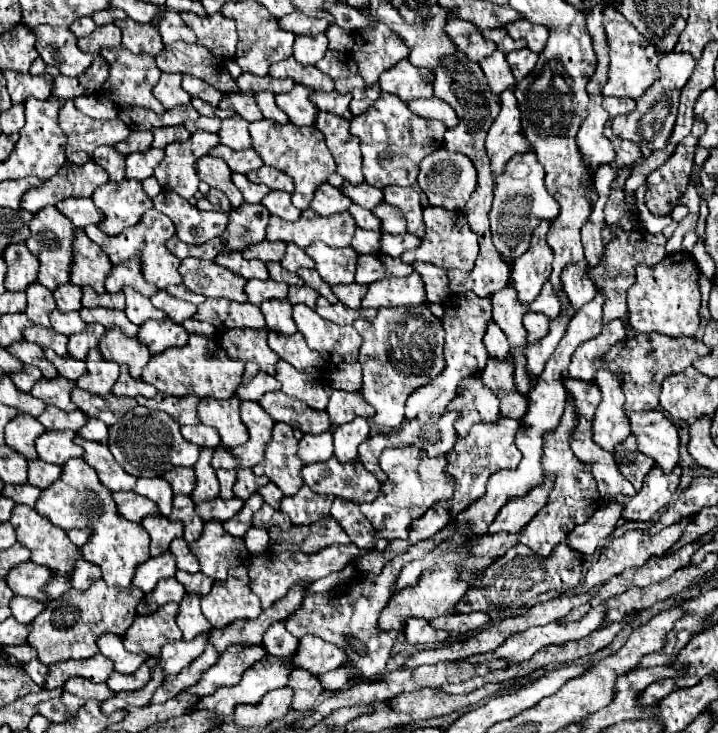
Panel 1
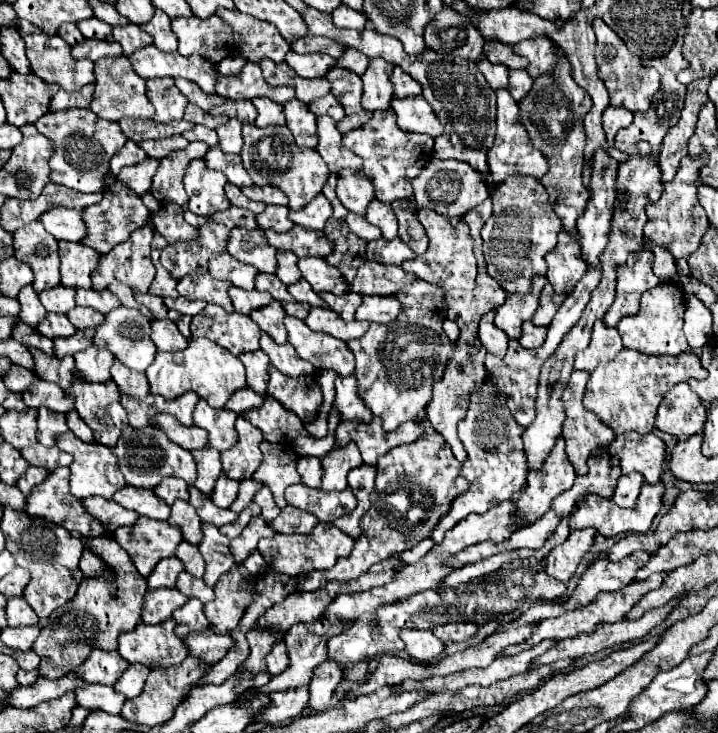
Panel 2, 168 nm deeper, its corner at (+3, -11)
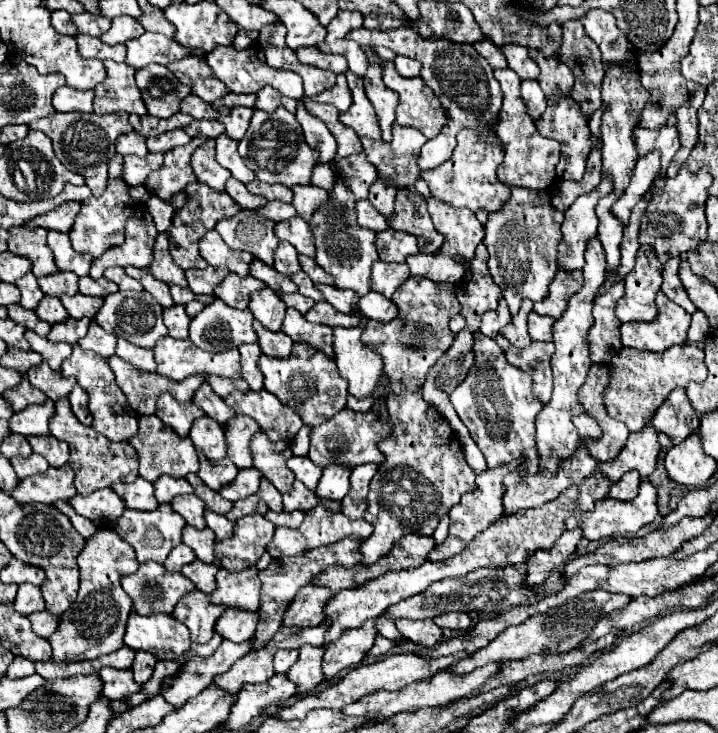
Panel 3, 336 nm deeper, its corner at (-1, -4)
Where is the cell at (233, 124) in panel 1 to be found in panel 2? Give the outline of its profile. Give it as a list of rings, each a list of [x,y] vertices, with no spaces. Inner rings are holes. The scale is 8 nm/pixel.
[[[230,119],[226,125],[218,127],[216,133],[220,137],[220,149],[224,153],[238,155],[242,151],[242,123],[238,119]]]

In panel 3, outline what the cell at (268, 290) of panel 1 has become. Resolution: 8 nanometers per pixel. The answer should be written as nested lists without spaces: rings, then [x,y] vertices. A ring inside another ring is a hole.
[[[228,274],[214,290],[214,296],[224,300],[228,306],[232,308],[238,308],[238,310],[244,310],[248,306],[248,300],[250,300],[250,294],[256,292],[256,290],[262,290],[266,288],[260,280],[252,278],[252,276],[236,276],[236,274]]]

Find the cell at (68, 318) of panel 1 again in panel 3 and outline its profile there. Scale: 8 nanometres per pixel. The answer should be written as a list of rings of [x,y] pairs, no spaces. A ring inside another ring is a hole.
[[[56,296],[42,298],[40,304],[36,306],[36,314],[40,316],[40,320],[46,320],[48,324],[56,324],[58,320],[68,318],[68,312],[64,312],[64,306]]]

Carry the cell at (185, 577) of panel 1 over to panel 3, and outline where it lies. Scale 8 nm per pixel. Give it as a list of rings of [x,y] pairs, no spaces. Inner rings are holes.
[[[194,560],[192,564],[186,564],[182,568],[182,574],[188,576],[196,588],[204,594],[212,594],[216,588],[216,572],[218,572],[218,564],[206,564],[202,560]]]

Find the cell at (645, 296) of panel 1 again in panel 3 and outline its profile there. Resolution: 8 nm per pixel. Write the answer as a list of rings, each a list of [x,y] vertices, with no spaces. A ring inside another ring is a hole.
[[[658,292],[656,304],[658,304],[660,316],[656,316],[656,320],[652,324],[622,324],[620,326],[620,340],[622,340],[624,348],[646,350],[646,352],[664,352],[670,346],[686,342],[686,332],[690,326],[690,314],[684,308],[680,308],[678,304],[674,304],[672,300],[668,300],[662,292]]]

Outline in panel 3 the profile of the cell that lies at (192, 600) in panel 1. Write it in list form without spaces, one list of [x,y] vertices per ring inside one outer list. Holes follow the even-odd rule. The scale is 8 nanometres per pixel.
[[[192,590],[192,592],[188,592],[188,596],[178,600],[172,616],[176,616],[176,620],[180,620],[182,624],[188,626],[192,642],[206,644],[212,638],[214,624],[224,610],[226,608],[212,604],[208,594],[204,594],[200,590]]]

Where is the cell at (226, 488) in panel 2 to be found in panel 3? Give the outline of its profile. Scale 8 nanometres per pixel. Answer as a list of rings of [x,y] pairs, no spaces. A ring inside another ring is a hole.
[[[198,452],[198,460],[200,460],[200,470],[198,470],[198,476],[202,478],[202,482],[206,486],[210,486],[212,490],[220,492],[220,488],[224,484],[230,484],[234,478],[236,478],[236,472],[238,468],[232,464],[232,460],[228,458],[222,458],[220,462],[212,462],[208,460],[202,452]]]

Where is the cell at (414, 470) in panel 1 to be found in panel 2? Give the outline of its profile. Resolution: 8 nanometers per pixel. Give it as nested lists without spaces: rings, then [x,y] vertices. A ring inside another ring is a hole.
[[[420,411],[418,419],[424,423],[426,431],[408,445],[400,445],[390,449],[386,455],[382,455],[376,463],[378,475],[376,475],[376,491],[370,497],[370,509],[368,513],[360,519],[362,533],[354,543],[352,555],[342,557],[336,561],[334,567],[324,569],[324,571],[304,571],[296,575],[298,589],[296,591],[316,591],[324,587],[330,581],[352,581],[358,579],[364,571],[368,571],[372,565],[392,557],[394,553],[412,549],[416,543],[428,537],[428,531],[436,525],[436,519],[448,511],[452,499],[456,495],[464,493],[468,489],[468,481],[460,477],[460,467],[462,463],[452,455],[448,443],[440,433],[432,429],[432,425],[422,419],[424,413]],[[398,489],[406,493],[406,509],[398,511]]]

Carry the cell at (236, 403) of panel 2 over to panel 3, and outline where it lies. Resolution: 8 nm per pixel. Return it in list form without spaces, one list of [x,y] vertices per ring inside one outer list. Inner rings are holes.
[[[204,374],[204,378],[208,380],[208,384],[212,386],[212,390],[218,394],[218,396],[228,396],[232,390],[248,390],[248,384],[244,384],[242,378],[222,378],[222,376],[216,376],[216,374]]]

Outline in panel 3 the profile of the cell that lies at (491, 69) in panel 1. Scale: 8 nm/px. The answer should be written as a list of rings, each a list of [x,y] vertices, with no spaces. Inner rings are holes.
[[[484,38],[484,40],[476,42],[476,44],[474,44],[474,48],[476,48],[476,52],[478,52],[480,56],[484,56],[484,58],[488,60],[488,64],[490,64],[492,68],[508,68],[508,64],[506,64],[506,60],[504,60],[502,50],[500,50],[492,40]]]

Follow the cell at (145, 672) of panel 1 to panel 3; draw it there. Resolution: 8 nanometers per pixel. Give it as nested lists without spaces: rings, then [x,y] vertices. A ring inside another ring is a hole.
[[[136,652],[134,666],[132,666],[134,680],[136,680],[138,684],[146,684],[146,682],[152,678],[154,664],[156,664],[156,658],[154,658],[150,652]]]

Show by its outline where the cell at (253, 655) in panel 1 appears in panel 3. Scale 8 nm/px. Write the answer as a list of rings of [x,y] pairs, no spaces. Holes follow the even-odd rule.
[[[306,584],[304,588],[300,588],[294,602],[288,606],[282,626],[292,626],[298,630],[310,628],[310,626],[320,626],[326,618],[324,610],[326,610],[326,604],[330,602],[330,598],[332,598],[332,592],[328,588]]]

